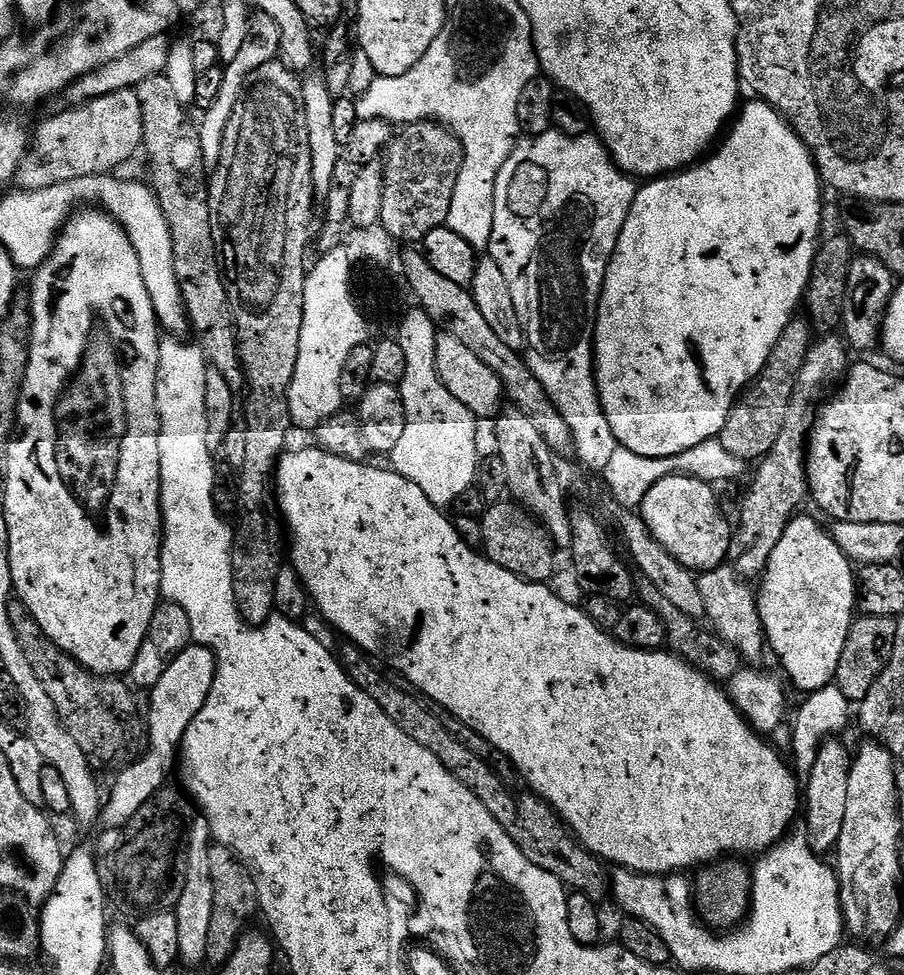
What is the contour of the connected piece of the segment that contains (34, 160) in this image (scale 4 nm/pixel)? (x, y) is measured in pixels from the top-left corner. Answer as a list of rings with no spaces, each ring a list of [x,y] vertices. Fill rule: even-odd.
[[[133,89],[118,90],[117,93],[106,94],[97,100],[87,101],[76,107],[69,107],[49,120],[44,120],[34,128],[34,139],[27,154],[16,170],[14,184],[19,191],[34,192],[46,190],[46,186],[58,186],[62,182],[70,182],[74,178],[87,176],[106,176],[115,173],[132,155],[141,151],[144,135],[142,134],[142,105],[138,102],[138,94]]]

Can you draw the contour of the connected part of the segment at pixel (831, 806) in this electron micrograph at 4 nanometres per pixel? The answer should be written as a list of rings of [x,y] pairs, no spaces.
[[[838,738],[824,741],[818,752],[817,761],[804,784],[804,833],[807,844],[819,856],[831,853],[841,837],[843,819],[846,818],[847,791],[849,790],[849,770],[852,754]]]

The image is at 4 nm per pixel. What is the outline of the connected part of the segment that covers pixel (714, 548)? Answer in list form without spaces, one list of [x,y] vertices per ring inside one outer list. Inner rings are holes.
[[[693,476],[662,478],[646,494],[639,506],[641,518],[650,534],[671,554],[694,573],[709,572],[728,560],[733,525],[728,525],[720,500],[711,483]]]

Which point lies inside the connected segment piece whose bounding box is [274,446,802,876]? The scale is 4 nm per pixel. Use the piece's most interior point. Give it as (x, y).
(649, 763)

